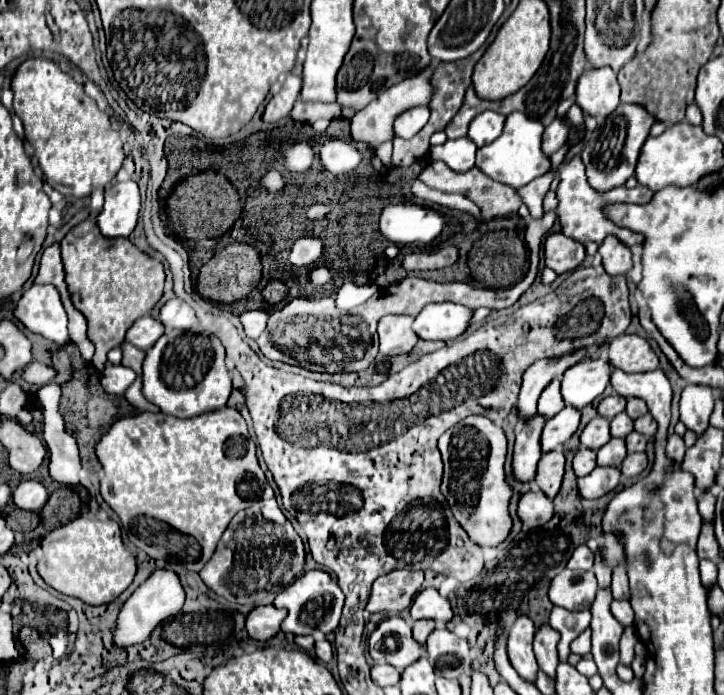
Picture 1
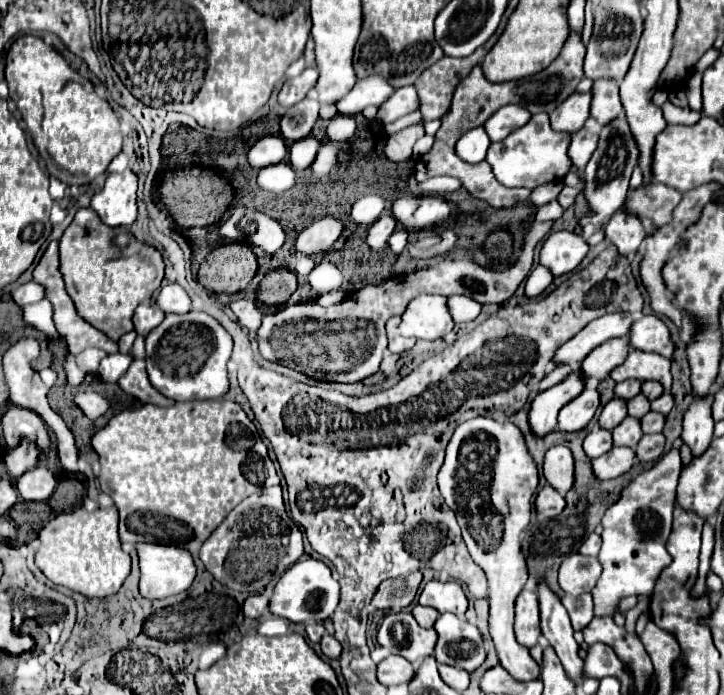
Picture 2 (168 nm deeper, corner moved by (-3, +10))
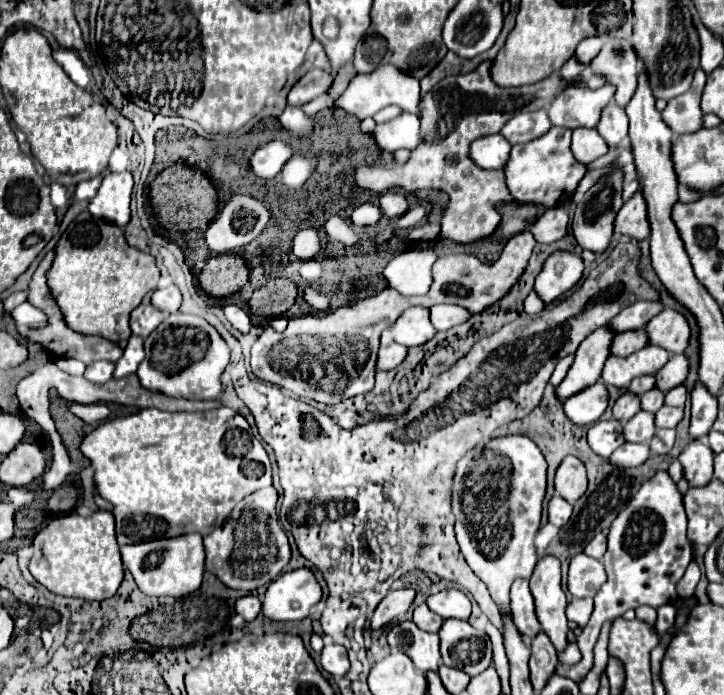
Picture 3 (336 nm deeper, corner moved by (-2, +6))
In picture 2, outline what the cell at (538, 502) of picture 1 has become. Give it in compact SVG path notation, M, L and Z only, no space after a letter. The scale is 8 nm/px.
M545 486L539 494L537 494L537 500L535 500L535 508L537 508L537 514L541 518L555 518L563 512L565 508L565 498L553 488L553 486Z

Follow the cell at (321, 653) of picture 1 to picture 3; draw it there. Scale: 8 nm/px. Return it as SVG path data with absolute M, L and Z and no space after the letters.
M326 644L320 654L320 664L326 672L330 672L334 678L340 678L348 672L350 662L346 656L346 648L338 644Z

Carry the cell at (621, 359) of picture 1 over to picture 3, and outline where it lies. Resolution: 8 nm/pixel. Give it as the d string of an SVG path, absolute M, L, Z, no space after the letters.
M662 310L658 316L650 320L650 324L646 324L646 334L648 344L660 346L670 354L674 354L686 350L690 338L690 326L682 314L674 310Z

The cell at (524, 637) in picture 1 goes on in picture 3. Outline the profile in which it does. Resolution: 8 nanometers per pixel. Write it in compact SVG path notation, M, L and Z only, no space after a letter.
M516 580L510 590L510 608L512 618L520 634L534 638L540 632L540 622L534 616L534 600L530 596L530 588L526 580Z

